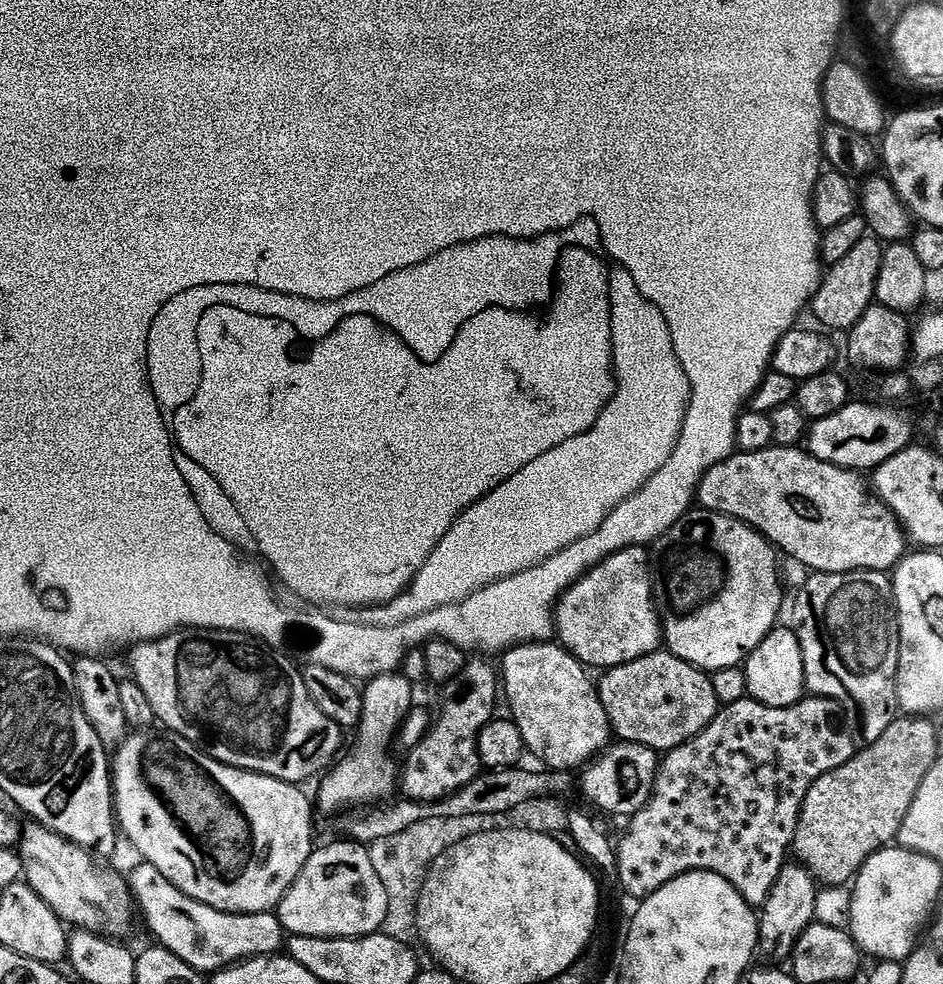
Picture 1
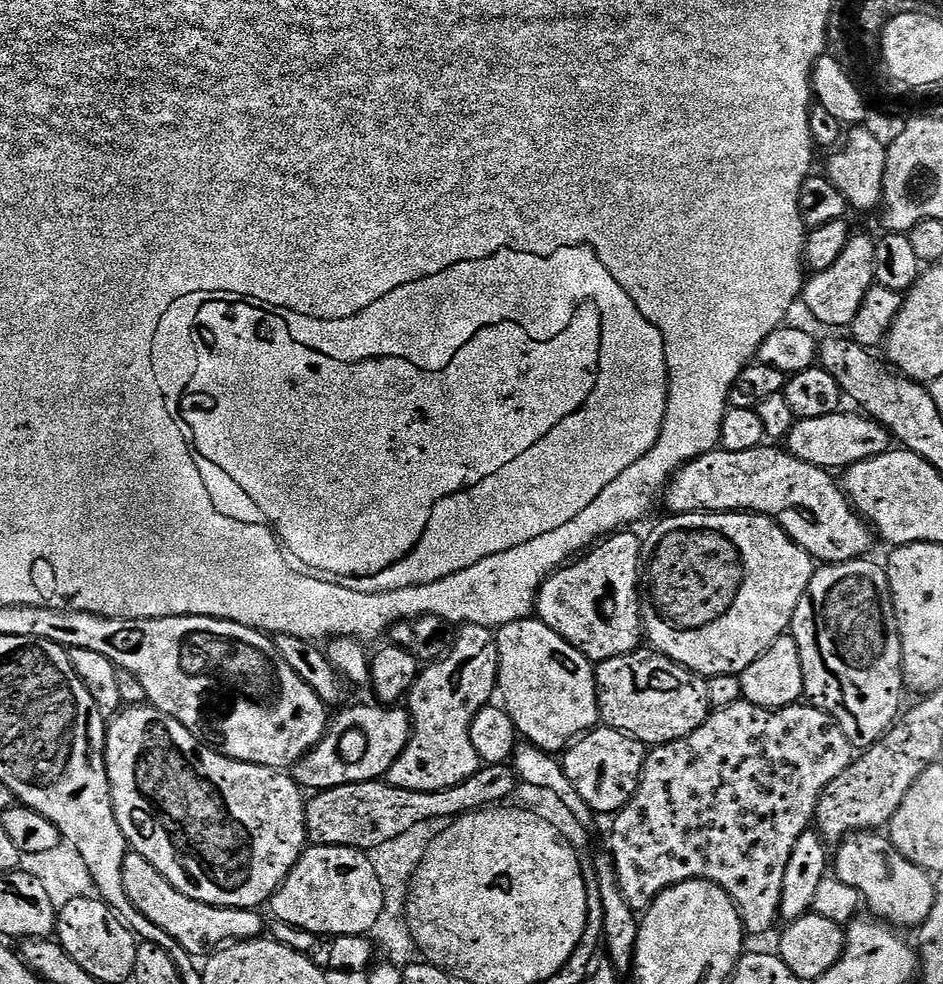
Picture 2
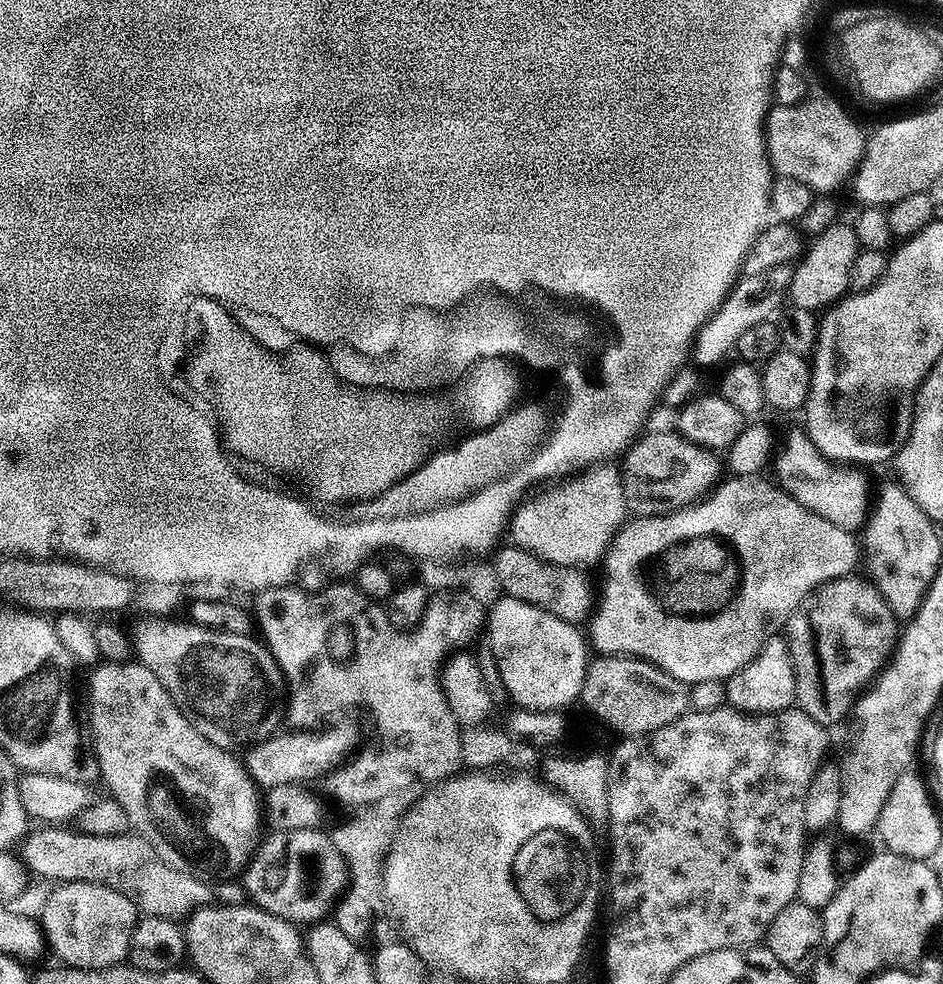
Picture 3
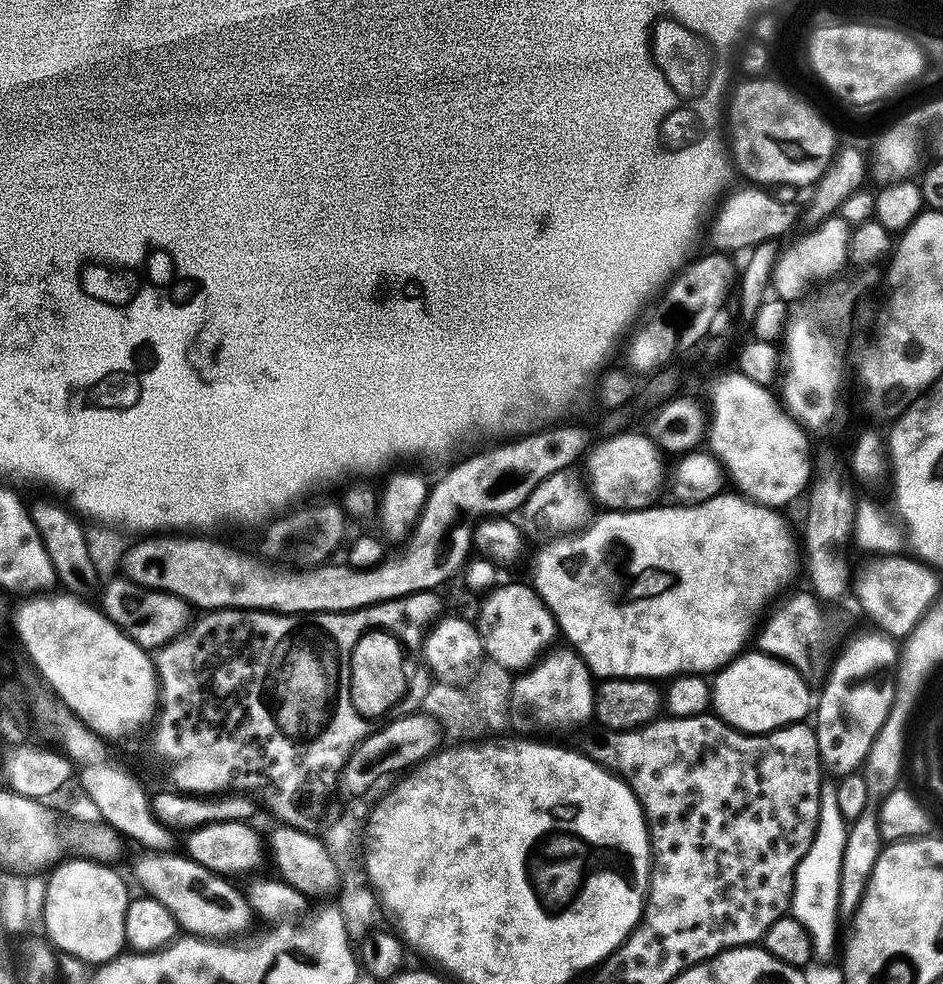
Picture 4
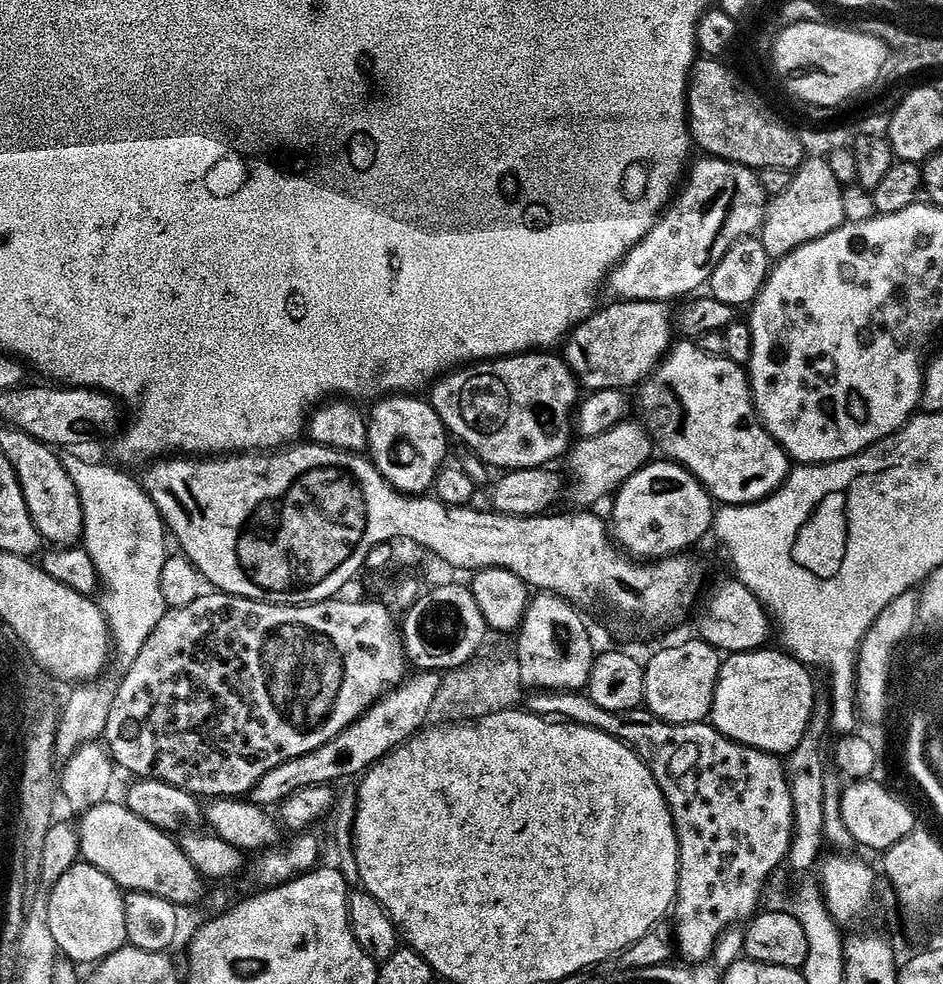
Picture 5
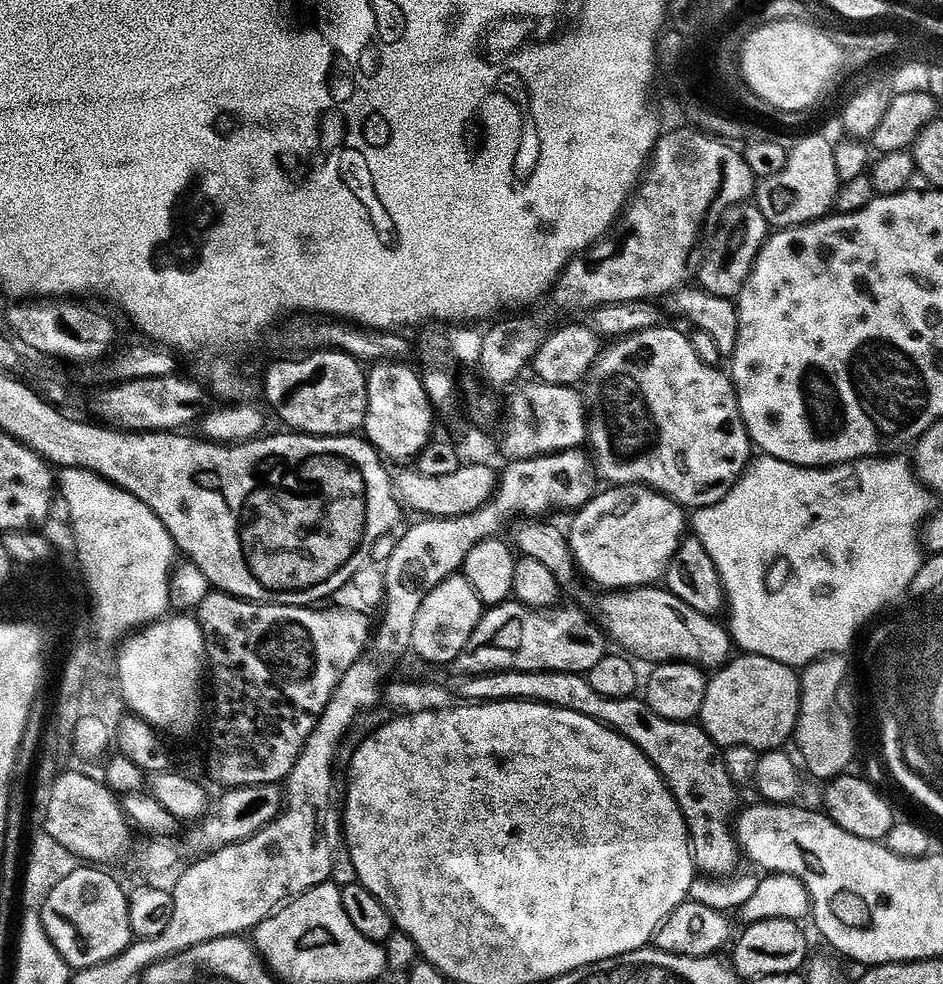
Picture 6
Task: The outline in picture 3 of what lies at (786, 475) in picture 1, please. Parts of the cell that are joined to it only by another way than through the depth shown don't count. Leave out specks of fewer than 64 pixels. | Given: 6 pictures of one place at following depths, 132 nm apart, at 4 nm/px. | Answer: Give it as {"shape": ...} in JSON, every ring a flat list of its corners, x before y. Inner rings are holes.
{"shape":[[664,432,658,433,657,436,646,437,647,435,645,435,643,438,637,439,623,457,622,463,624,463,624,468,622,467,622,485,624,489,624,498,628,503,628,511,633,517,647,518,649,516,669,516,671,512,681,512,683,508,690,508,693,504,705,499,705,497,721,483,722,477,720,477,720,468,722,472,722,464,721,461,720,464,716,461,719,459,717,459,713,453,709,452,707,448,699,448,696,444,689,443,679,435,671,435,672,436,667,436]]}

